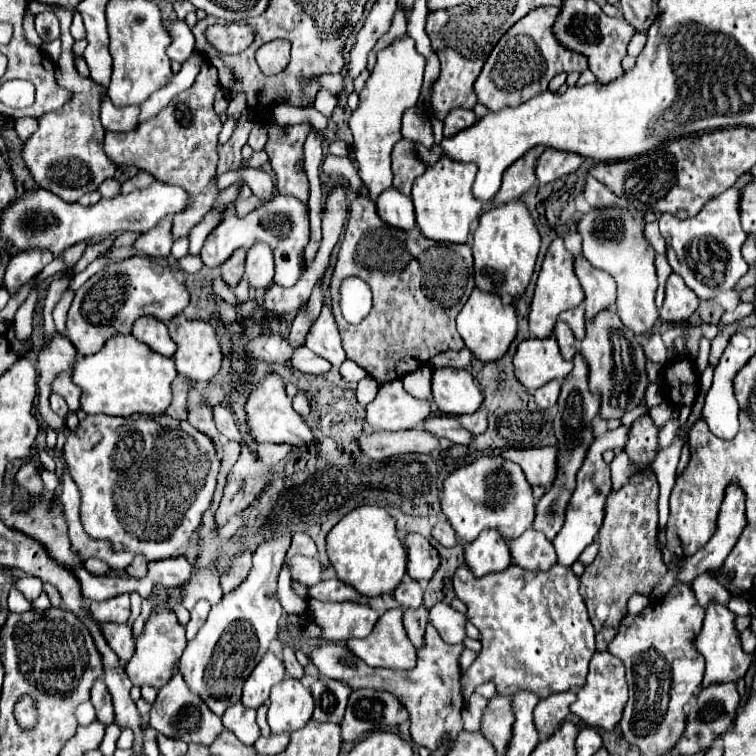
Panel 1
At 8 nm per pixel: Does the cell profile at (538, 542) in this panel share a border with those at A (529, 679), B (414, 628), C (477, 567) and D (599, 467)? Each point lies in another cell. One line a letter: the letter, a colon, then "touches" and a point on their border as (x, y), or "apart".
A: touches (532, 569)
B: apart
C: touches (509, 551)
D: touches (554, 550)

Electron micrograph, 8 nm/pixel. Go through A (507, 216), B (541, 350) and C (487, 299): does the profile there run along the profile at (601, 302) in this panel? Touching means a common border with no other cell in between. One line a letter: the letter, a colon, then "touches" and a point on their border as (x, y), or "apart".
A: apart
B: apart
C: apart

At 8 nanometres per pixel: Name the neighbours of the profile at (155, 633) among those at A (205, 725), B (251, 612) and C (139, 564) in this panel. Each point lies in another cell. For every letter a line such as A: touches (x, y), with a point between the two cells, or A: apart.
A: touches (168, 681)
B: touches (180, 657)
C: apart

